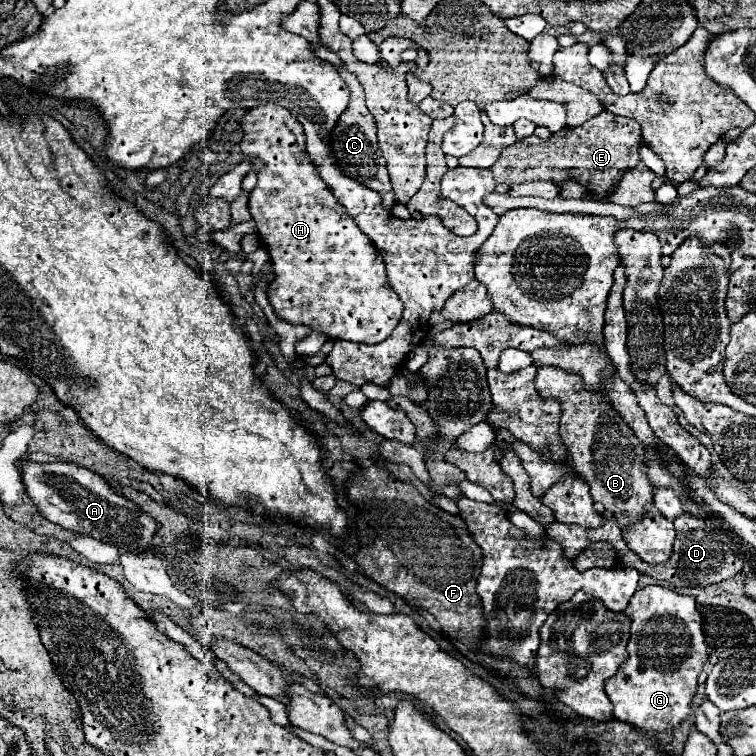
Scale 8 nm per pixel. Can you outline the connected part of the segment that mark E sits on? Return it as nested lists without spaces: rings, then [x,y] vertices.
[[[602,111],[586,125],[580,125],[576,129],[564,127],[560,129],[560,133],[548,139],[538,139],[536,135],[530,135],[516,141],[514,145],[506,147],[506,151],[502,151],[500,159],[492,165],[492,173],[496,183],[508,187],[528,181],[552,181],[554,185],[562,187],[564,183],[576,181],[584,187],[590,187],[590,191],[598,195],[596,201],[606,203],[602,195],[606,195],[606,191],[610,191],[610,187],[614,187],[614,183],[622,179],[624,171],[642,163],[638,149],[640,125],[634,119],[616,117],[608,111]]]

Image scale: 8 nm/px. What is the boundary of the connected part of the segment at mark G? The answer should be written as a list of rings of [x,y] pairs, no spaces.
[[[648,585],[632,595],[628,607],[624,609],[624,615],[630,619],[630,643],[626,647],[628,657],[626,663],[622,663],[622,667],[616,671],[616,675],[606,681],[606,693],[614,705],[614,717],[640,731],[674,729],[692,713],[698,675],[710,659],[710,645],[706,643],[702,631],[702,615],[698,611],[696,599],[660,585]]]

